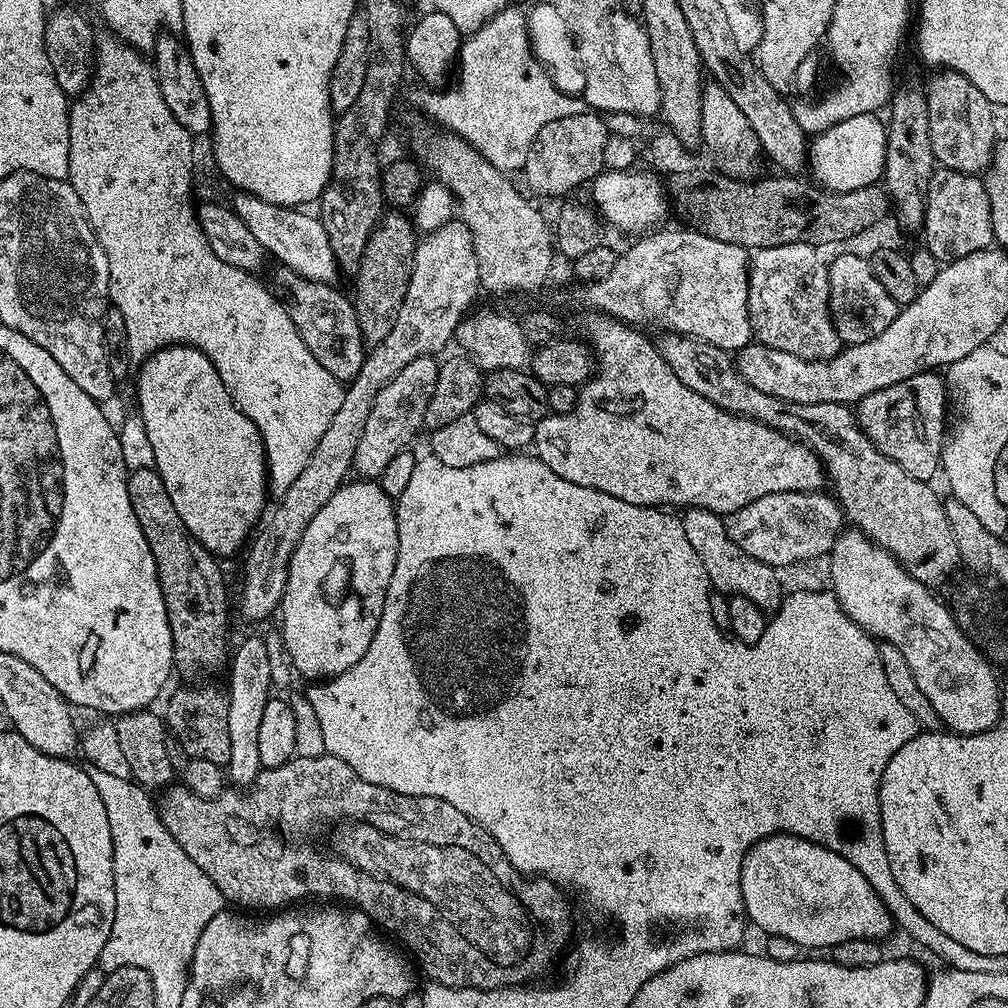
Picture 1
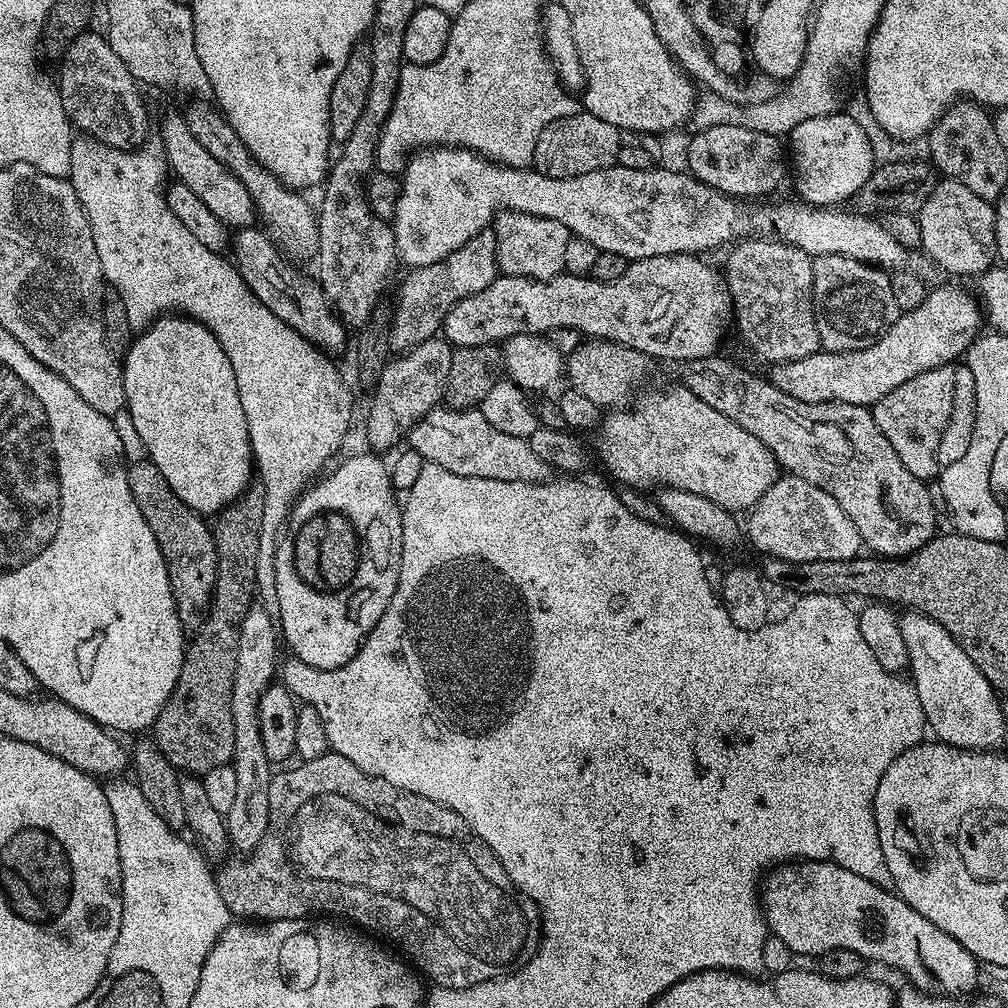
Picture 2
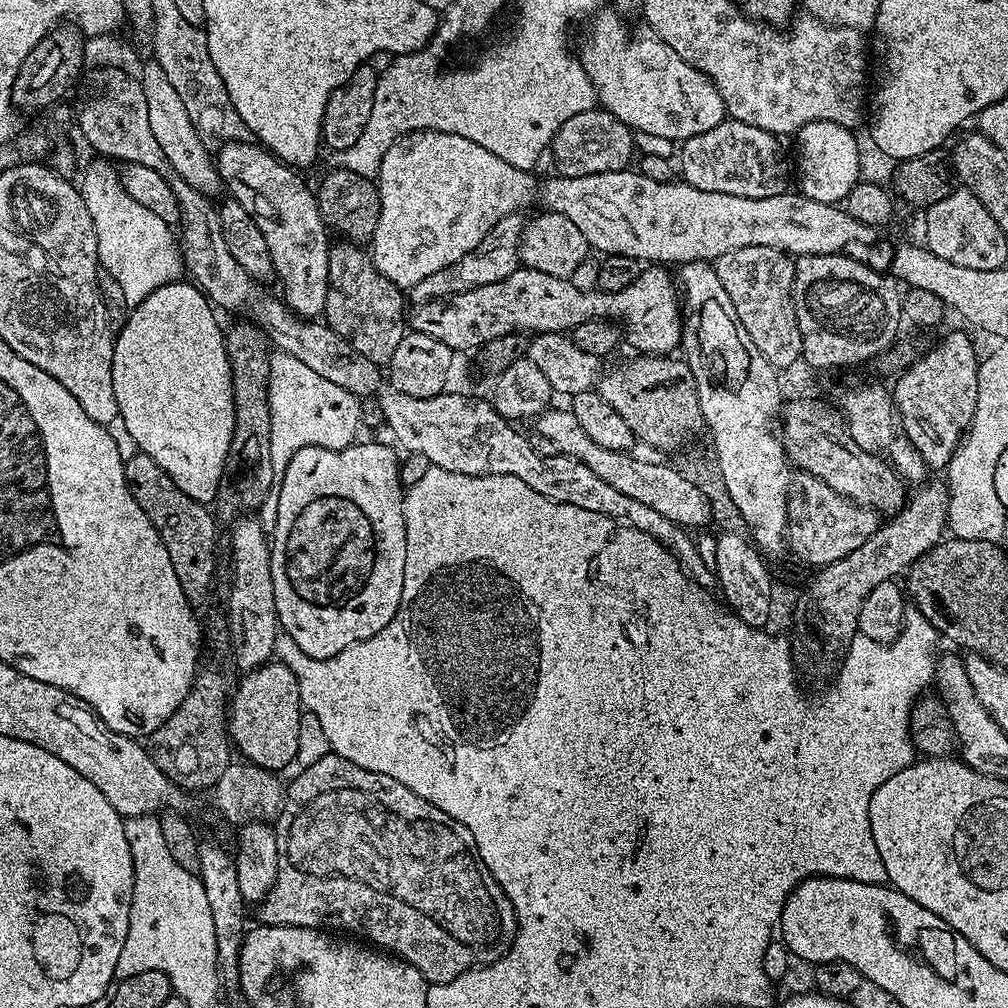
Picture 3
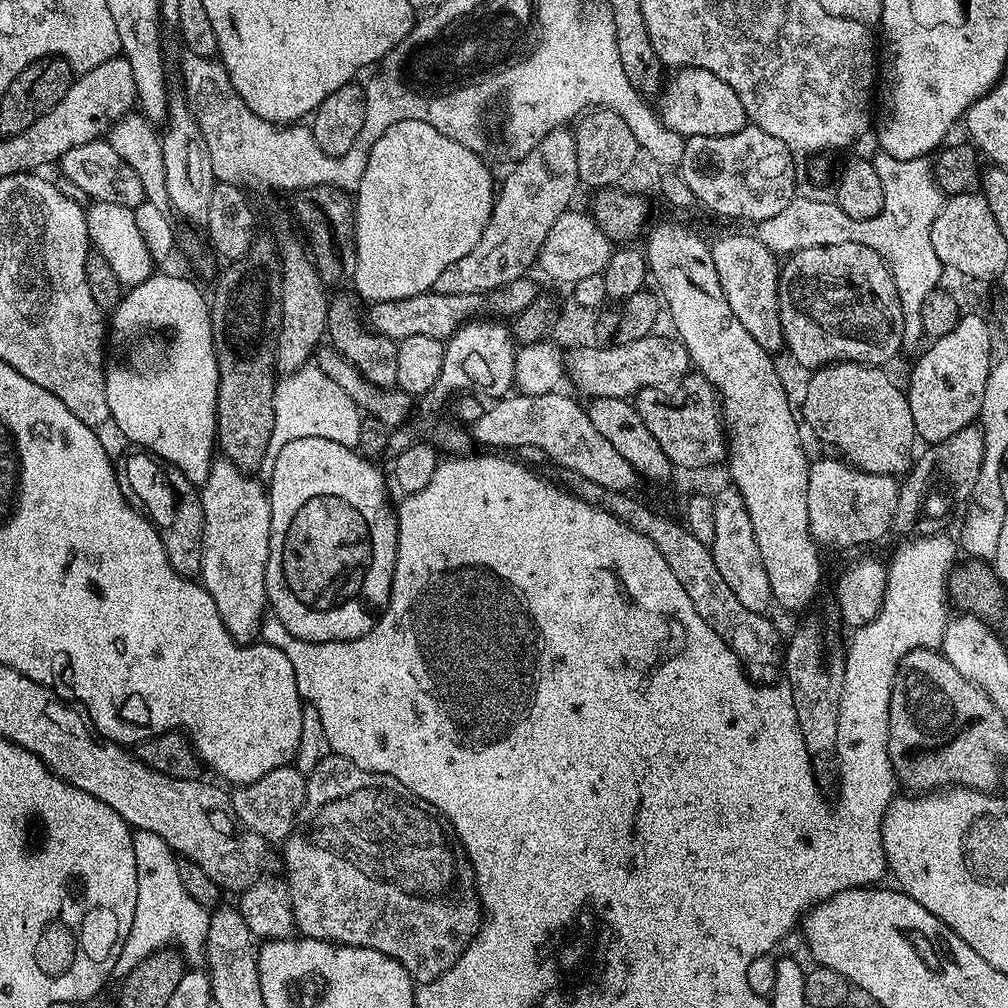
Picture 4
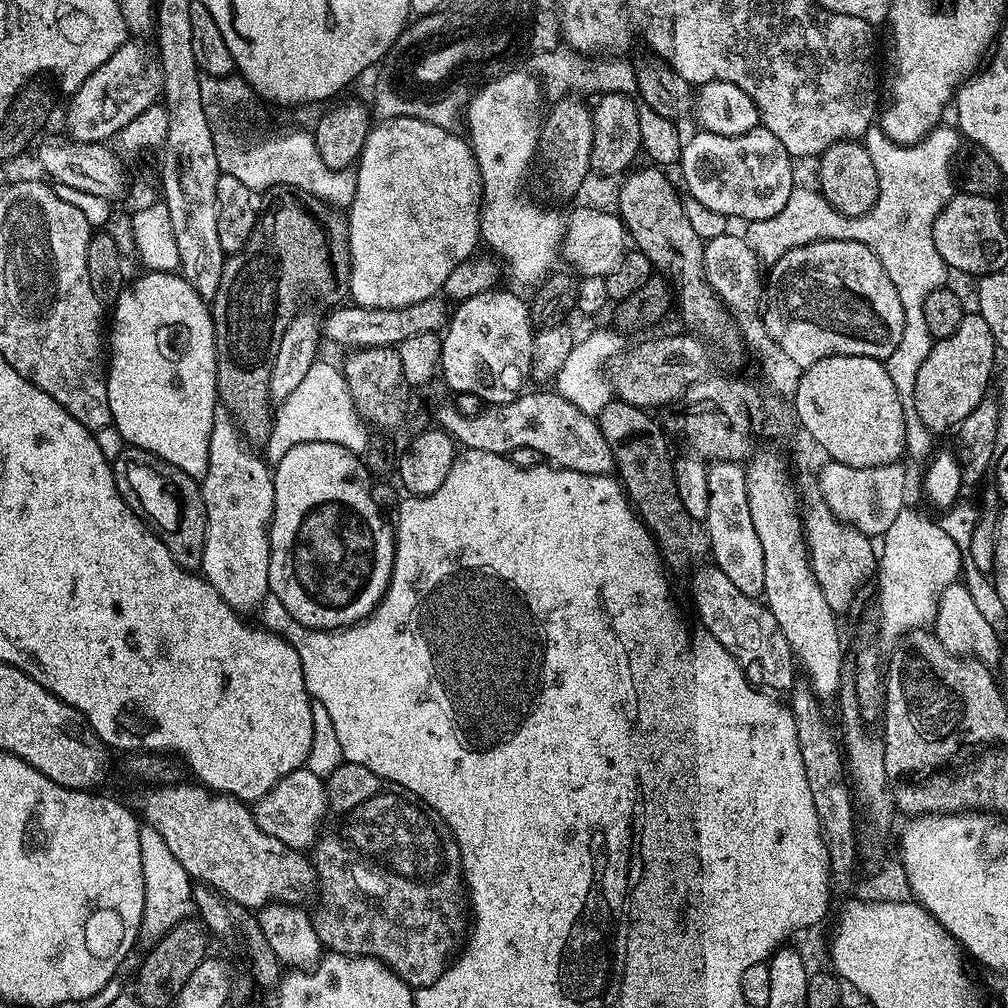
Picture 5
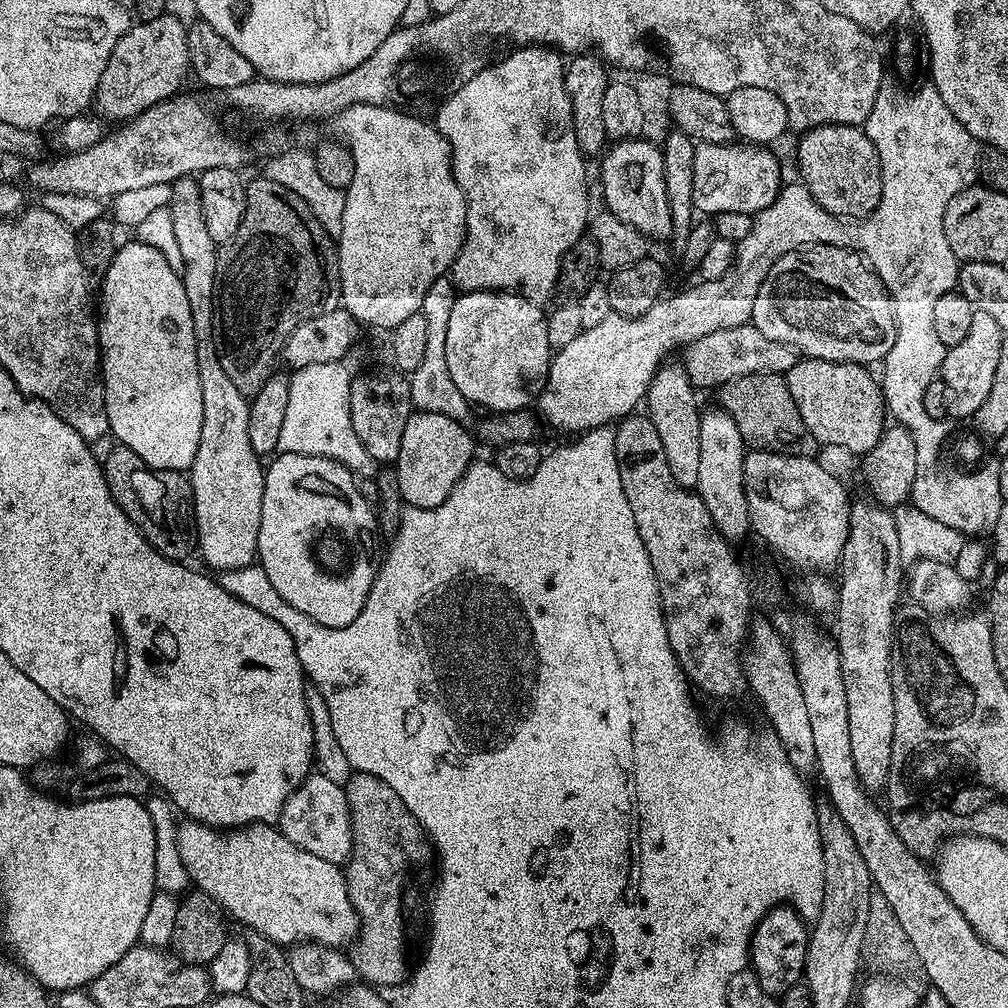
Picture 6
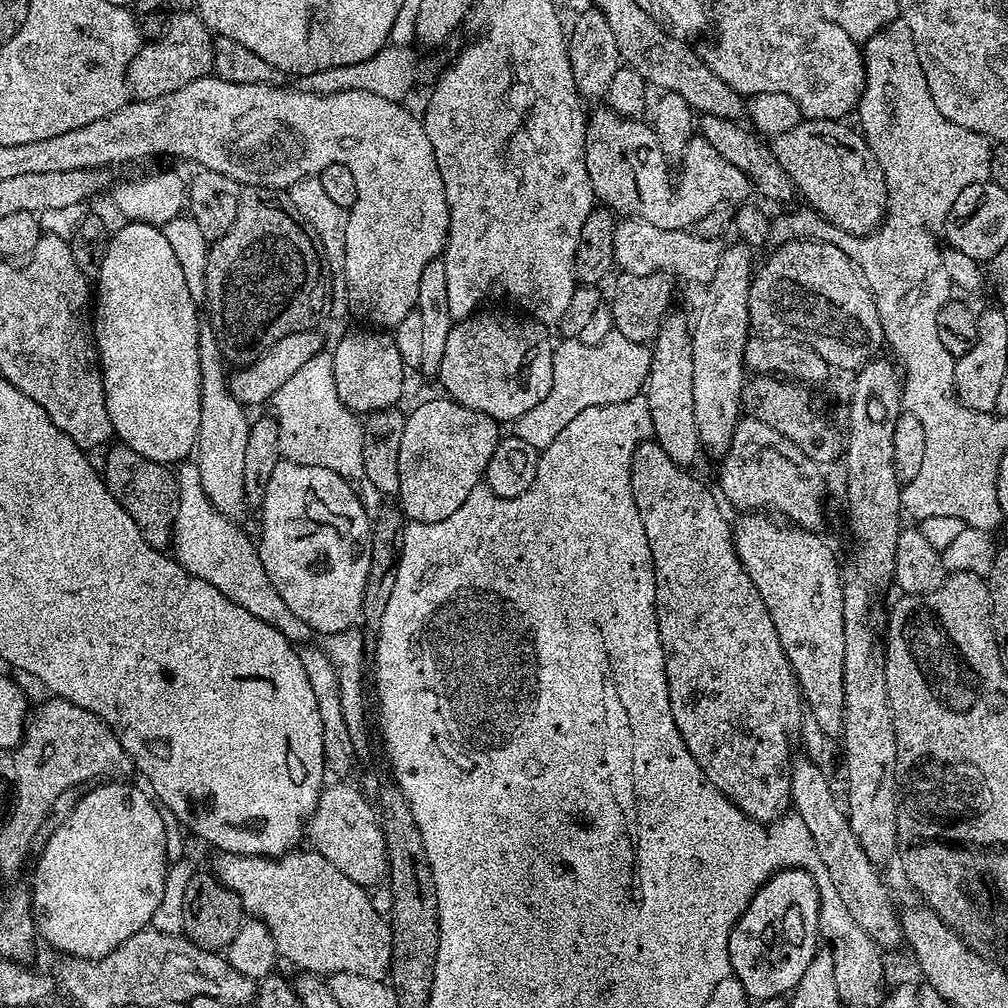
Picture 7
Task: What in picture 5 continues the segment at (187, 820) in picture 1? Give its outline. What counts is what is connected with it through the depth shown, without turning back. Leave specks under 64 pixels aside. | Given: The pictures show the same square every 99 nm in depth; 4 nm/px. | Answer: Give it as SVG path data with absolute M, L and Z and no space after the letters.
M347 762L340 764L338 770L334 770L334 774L326 777L326 787L328 789L330 816L331 820L333 819L332 833L328 837L325 835L314 848L314 853L316 852L316 856L314 855L314 867L319 883L322 885L322 896L324 892L324 912L315 913L312 916L312 925L316 928L321 945L328 952L337 952L343 956L369 956L375 960L380 960L413 990L430 986L444 972L450 957L453 955L452 931L455 930L456 919L460 916L457 904L460 896L462 900L460 847L457 846L452 833L449 832L448 827L444 825L439 816L425 808L419 800L413 798L398 785L392 784L388 780L383 780L378 774L366 770L366 766L358 766Z

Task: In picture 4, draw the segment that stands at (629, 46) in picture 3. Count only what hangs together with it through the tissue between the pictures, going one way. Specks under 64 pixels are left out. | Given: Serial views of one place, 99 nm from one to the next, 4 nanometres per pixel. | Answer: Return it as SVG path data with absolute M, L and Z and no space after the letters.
M681 68L676 76L663 85L658 97L658 115L661 122L680 136L722 136L732 135L746 124L742 101L722 78L701 68Z

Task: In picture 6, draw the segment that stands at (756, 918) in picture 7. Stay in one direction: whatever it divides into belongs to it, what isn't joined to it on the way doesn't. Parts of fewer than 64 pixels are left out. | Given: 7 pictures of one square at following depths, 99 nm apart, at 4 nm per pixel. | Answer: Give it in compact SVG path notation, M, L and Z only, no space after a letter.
M777 906L767 912L754 930L750 945L750 967L755 972L762 990L769 997L779 998L790 986L801 983L808 949L809 929L804 928L801 913L792 906Z

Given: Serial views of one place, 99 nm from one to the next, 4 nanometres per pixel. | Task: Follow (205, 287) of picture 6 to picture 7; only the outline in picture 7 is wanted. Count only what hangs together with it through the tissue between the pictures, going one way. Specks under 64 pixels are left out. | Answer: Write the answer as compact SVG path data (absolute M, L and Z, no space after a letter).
M201 327L198 342L200 421L194 449L194 467L200 472L202 490L208 495L210 502L218 511L232 518L239 508L245 507L242 469L246 459L250 416L244 413L247 412L245 405L240 404L228 389L228 376L224 372L226 361L211 327Z

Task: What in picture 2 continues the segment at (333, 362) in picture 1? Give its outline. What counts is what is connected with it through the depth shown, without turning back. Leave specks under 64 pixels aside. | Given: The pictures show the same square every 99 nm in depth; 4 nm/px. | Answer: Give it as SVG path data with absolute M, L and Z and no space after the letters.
M260 226L241 228L231 237L230 253L234 267L246 286L286 326L290 326L309 344L325 353L336 352L348 340L349 329L336 314L319 283L299 272L295 263L282 255L281 249L270 239L269 233Z

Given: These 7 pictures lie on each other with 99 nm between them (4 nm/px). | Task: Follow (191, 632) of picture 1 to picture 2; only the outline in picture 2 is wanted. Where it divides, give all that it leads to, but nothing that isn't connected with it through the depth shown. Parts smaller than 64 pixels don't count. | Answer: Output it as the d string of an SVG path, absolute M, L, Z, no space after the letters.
M145 458L129 463L127 469L130 494L134 494L134 502L138 502L138 510L142 510L146 526L150 526L154 538L158 538L180 623L185 626L199 625L202 614L207 613L212 604L216 581L216 537L213 529L201 513L190 510L190 506L186 506L186 502L170 490L170 482L162 478L151 460Z

